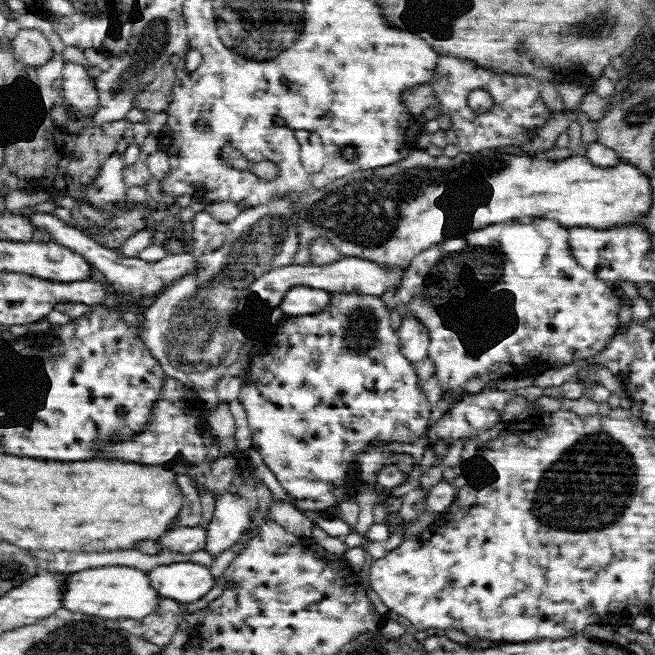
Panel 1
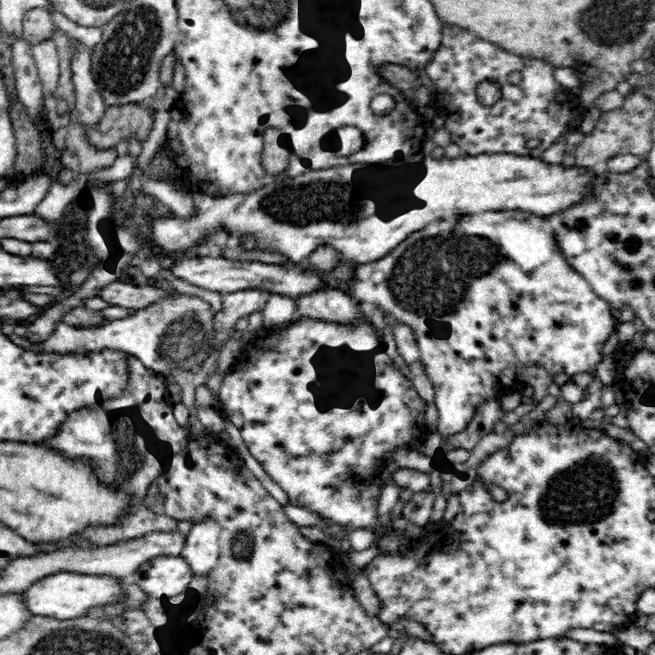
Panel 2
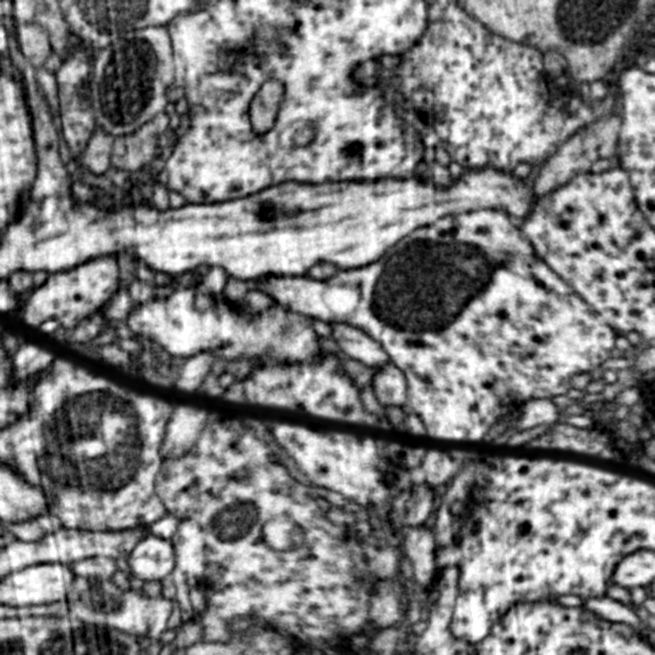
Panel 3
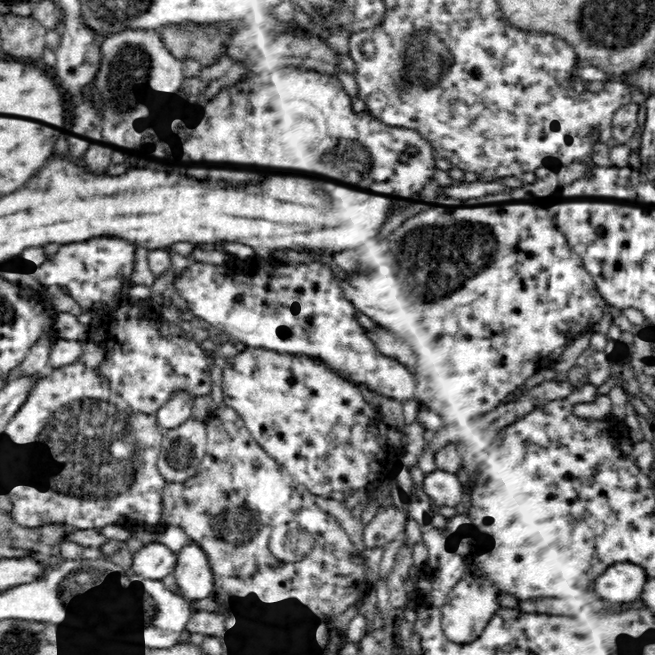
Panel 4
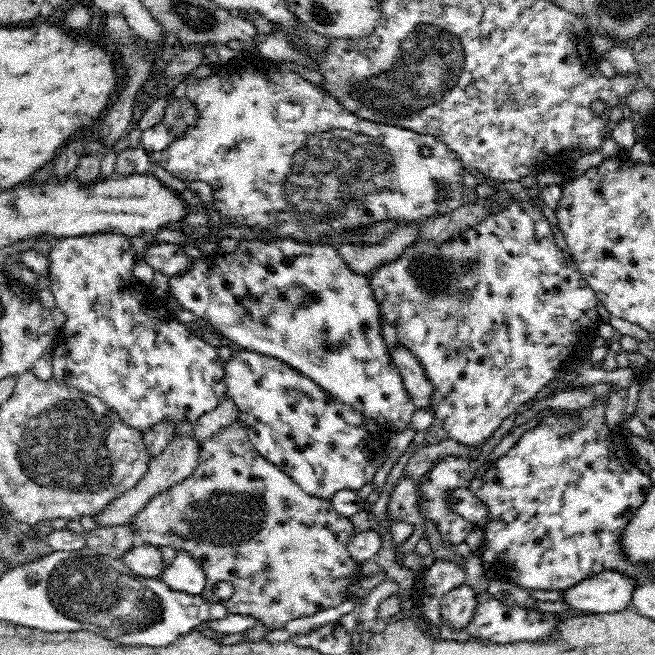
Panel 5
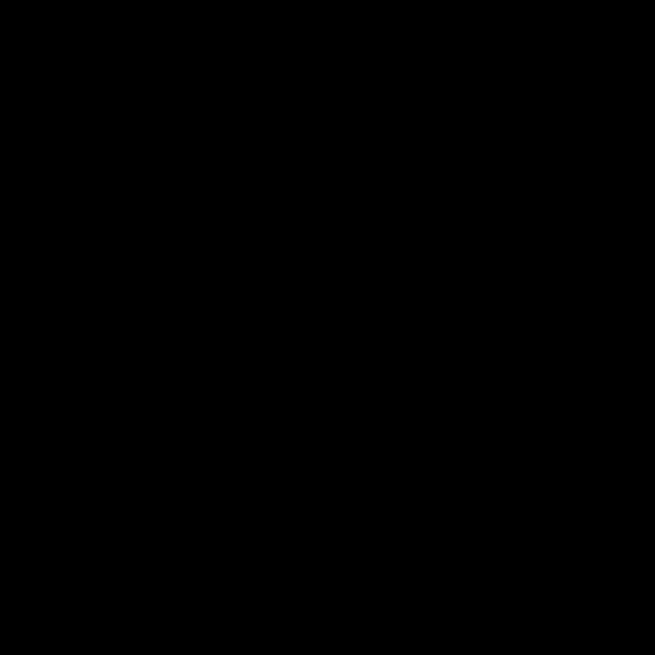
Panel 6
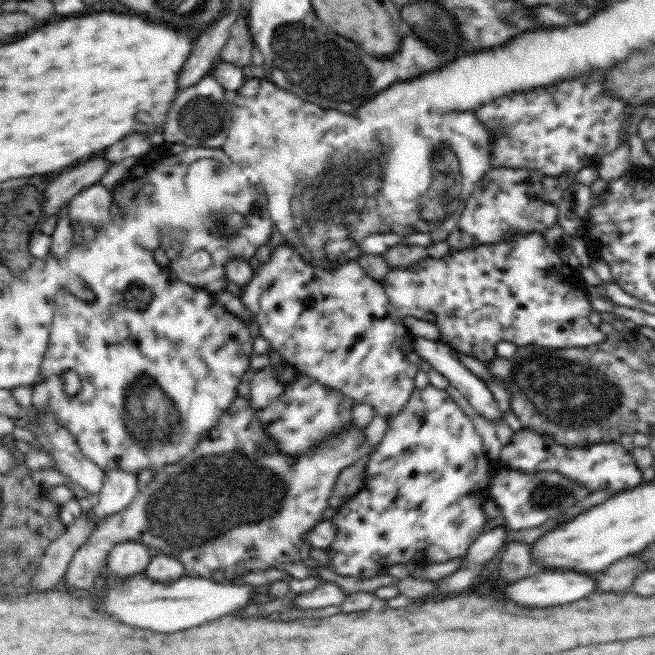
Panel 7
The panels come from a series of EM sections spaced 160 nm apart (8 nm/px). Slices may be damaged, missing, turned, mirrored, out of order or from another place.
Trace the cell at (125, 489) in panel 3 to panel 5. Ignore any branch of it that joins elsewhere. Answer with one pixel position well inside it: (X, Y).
(60, 455)

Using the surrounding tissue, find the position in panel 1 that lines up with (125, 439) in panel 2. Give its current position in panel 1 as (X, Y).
(129, 445)

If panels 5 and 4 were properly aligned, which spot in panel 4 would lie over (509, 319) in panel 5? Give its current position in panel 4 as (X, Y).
(499, 303)

